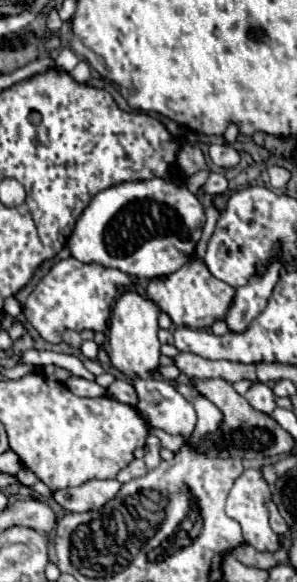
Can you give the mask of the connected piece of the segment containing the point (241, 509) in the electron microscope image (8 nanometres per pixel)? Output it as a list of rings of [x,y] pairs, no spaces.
[[[245,469],[237,481],[233,483],[233,489],[229,491],[227,497],[227,515],[233,517],[235,521],[239,521],[241,529],[243,529],[243,537],[245,543],[253,545],[259,551],[275,551],[279,549],[279,537],[273,533],[273,529],[269,527],[269,513],[265,509],[265,499],[269,495],[269,487],[265,485],[265,481],[261,479],[261,473],[257,469]]]

